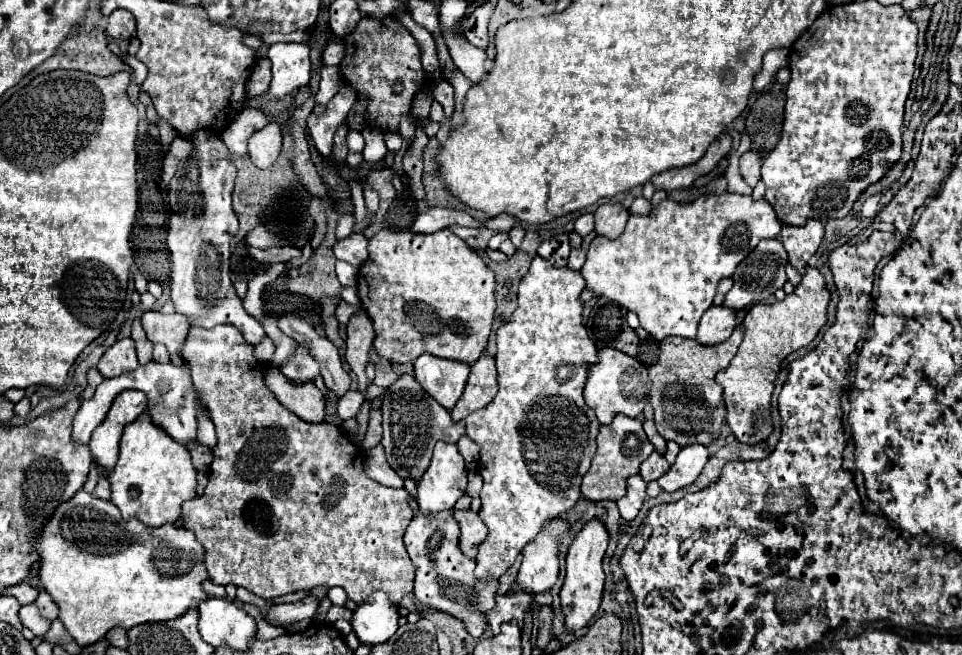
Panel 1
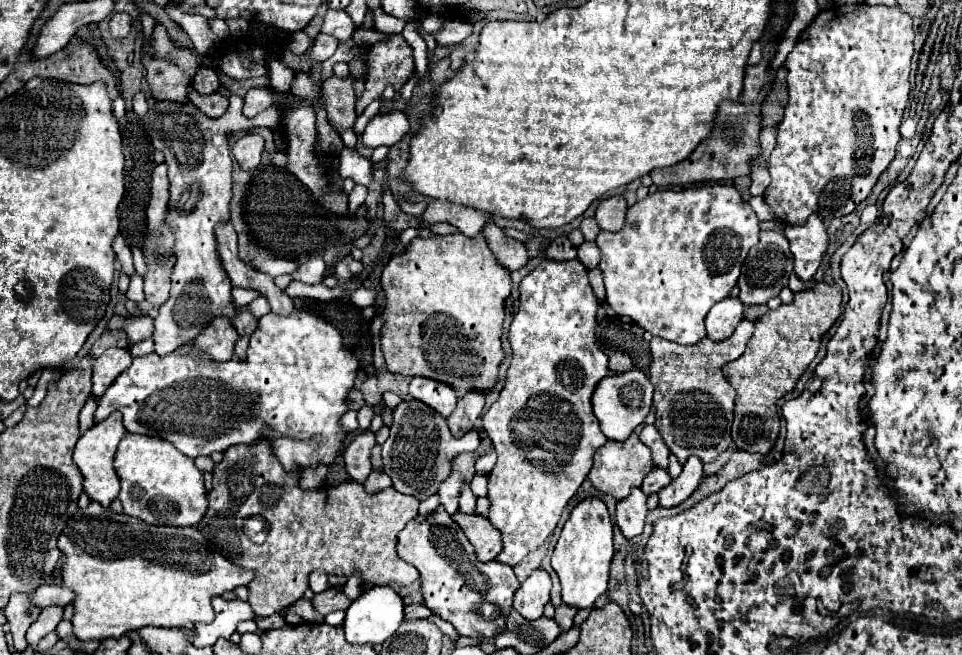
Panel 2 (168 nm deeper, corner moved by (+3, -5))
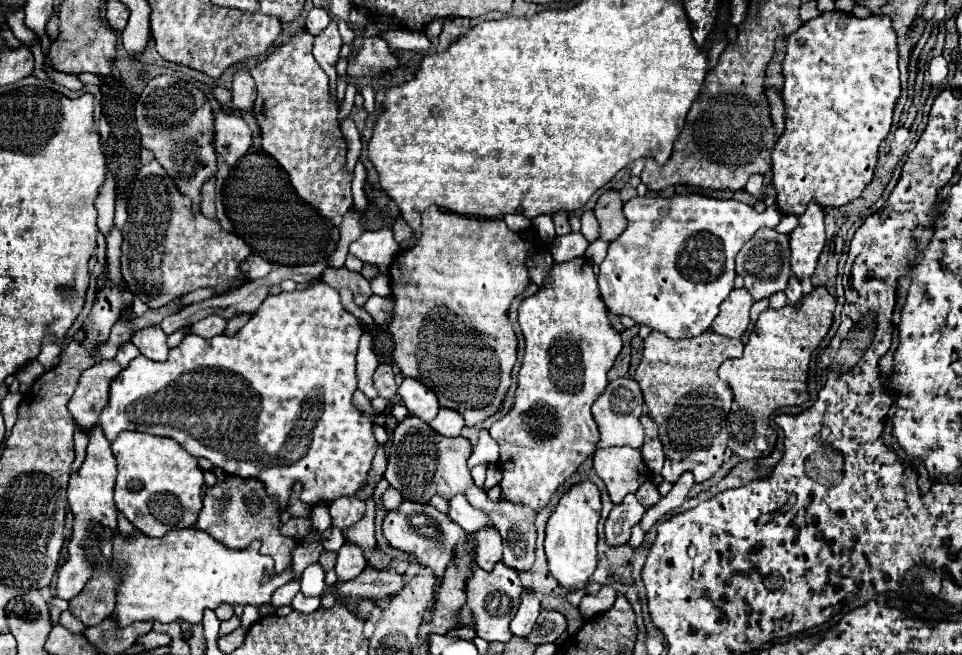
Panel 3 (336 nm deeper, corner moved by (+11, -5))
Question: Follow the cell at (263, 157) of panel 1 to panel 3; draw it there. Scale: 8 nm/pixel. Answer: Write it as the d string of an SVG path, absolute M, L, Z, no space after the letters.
M218 110L214 116L214 150L234 166L252 146L252 132L240 114Z

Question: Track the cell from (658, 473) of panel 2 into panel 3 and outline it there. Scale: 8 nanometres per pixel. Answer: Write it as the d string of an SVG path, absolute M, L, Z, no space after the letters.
M646 482L638 488L636 492L636 498L638 502L644 506L644 508L650 508L652 504L656 504L660 500L660 494L658 494L658 488L652 484L652 482Z

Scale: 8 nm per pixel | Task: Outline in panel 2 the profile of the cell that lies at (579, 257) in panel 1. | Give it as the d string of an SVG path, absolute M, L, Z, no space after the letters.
M584 242L582 246L578 246L578 260L588 268L596 268L600 262L600 250L596 248L594 242Z

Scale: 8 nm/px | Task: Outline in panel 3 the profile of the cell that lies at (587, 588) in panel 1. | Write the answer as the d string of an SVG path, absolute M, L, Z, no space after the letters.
M582 480L574 486L570 486L558 500L552 516L546 522L546 558L552 574L556 580L568 588L572 586L584 586L592 572L596 570L596 542L598 542L598 520L600 520L600 490L594 482Z

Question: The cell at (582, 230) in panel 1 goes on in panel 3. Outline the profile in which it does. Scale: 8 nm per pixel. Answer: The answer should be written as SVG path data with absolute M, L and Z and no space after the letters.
M584 212L582 214L582 230L580 232L584 234L584 238L588 242L594 242L594 240L600 238L600 224L598 224L594 212Z

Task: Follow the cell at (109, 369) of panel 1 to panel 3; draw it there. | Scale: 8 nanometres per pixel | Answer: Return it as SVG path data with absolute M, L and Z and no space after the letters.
M102 360L100 364L82 372L68 410L84 434L100 424L100 414L108 406L110 384L120 370L122 368L114 360Z

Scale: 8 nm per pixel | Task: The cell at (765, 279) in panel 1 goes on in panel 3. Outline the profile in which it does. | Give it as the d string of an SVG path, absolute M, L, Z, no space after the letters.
M760 228L748 244L738 252L736 256L736 272L744 278L744 286L752 294L754 300L770 298L776 292L782 292L788 284L790 278L790 246L788 246L788 236L780 234L772 228Z

